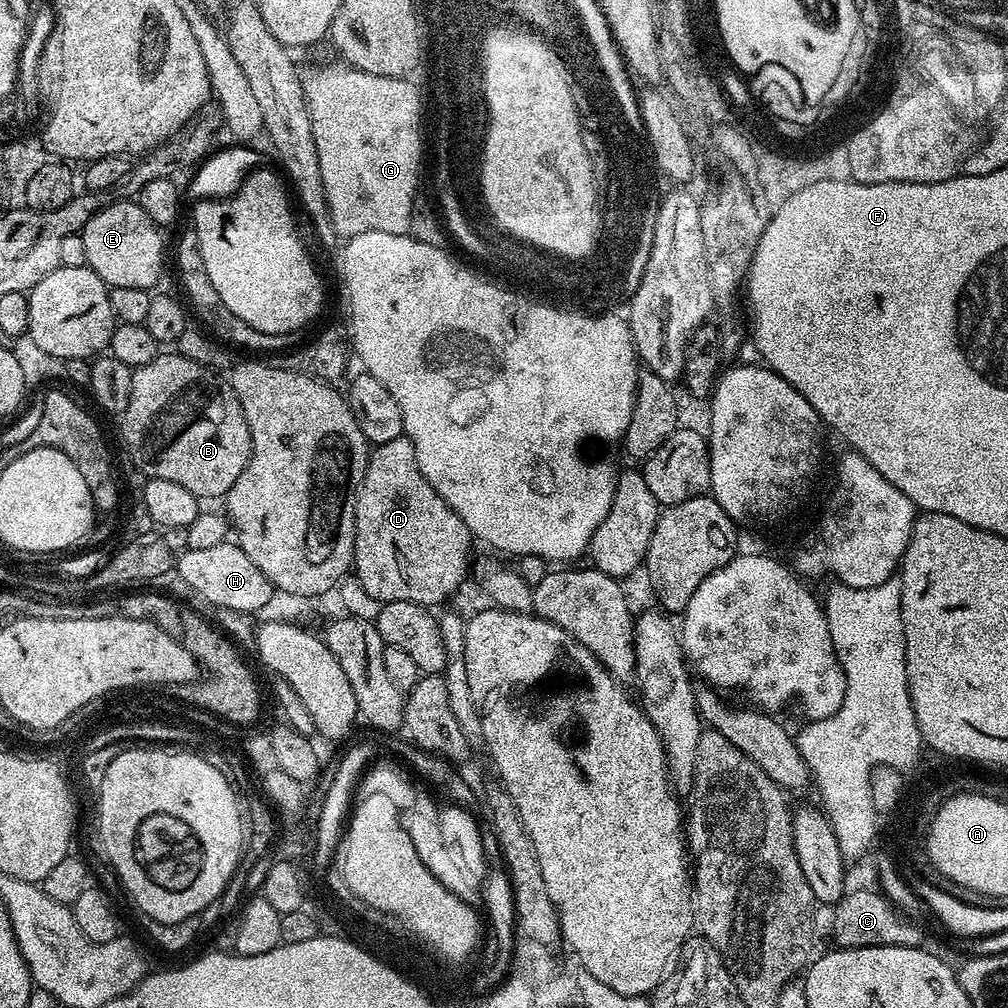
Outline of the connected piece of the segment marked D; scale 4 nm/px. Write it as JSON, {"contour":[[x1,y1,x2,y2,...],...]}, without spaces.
{"contour":[[405,435,394,438,394,442,375,445,368,457,368,465,360,488,356,491,356,533,352,563,354,574,362,587,378,598,380,605,390,602,414,602,426,609,440,604,460,588,468,576,468,555,472,552,472,532,450,510,448,503,426,482,422,470,418,470,418,458,414,446]]}

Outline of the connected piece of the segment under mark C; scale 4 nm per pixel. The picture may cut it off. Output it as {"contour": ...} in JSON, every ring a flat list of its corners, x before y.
{"contour":[[868,888,845,891,844,896,831,909,832,936,841,948,873,948,874,946,921,947,920,928,901,912,879,890]]}

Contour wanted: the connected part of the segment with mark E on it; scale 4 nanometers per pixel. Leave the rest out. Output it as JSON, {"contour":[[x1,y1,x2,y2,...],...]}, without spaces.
{"contour":[[118,199,106,205,99,212,94,214,86,222,82,235,86,242,86,265,102,278,102,282,108,285,109,289,118,286,134,286,135,288,155,289,154,286,160,280,160,275,164,272,164,240,160,237,161,229,142,210,139,202,132,204,128,200]]}

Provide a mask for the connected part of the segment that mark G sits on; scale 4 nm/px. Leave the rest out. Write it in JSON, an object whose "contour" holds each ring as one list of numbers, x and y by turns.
{"contour":[[351,66,339,67,320,68,303,81,334,230,340,238,366,234,370,230,405,234,411,229,408,227,412,224,412,204,417,199,412,184,421,187,416,170,416,125,421,122,419,88,411,79,366,74]]}

